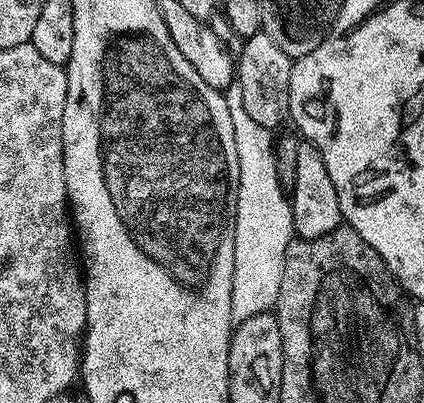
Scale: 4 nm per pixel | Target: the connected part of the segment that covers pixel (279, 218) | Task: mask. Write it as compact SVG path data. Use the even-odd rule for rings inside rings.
M229 85L224 91L231 112L236 153L239 154L239 194L236 195L235 269L232 271L231 312L234 323L241 323L255 314L270 311L277 303L282 281L287 246L294 237L293 209L281 176L278 173L275 136L272 129L259 125L243 106L242 88Z

